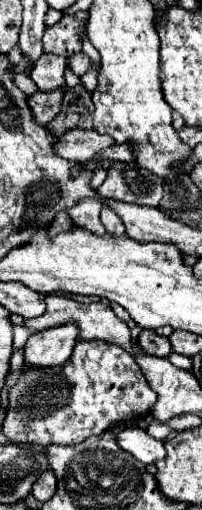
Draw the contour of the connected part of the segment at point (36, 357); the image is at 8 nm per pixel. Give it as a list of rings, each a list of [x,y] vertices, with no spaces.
[[[74,324],[50,328],[42,334],[32,334],[24,346],[24,366],[26,368],[62,366],[72,356],[76,334],[78,328]]]

